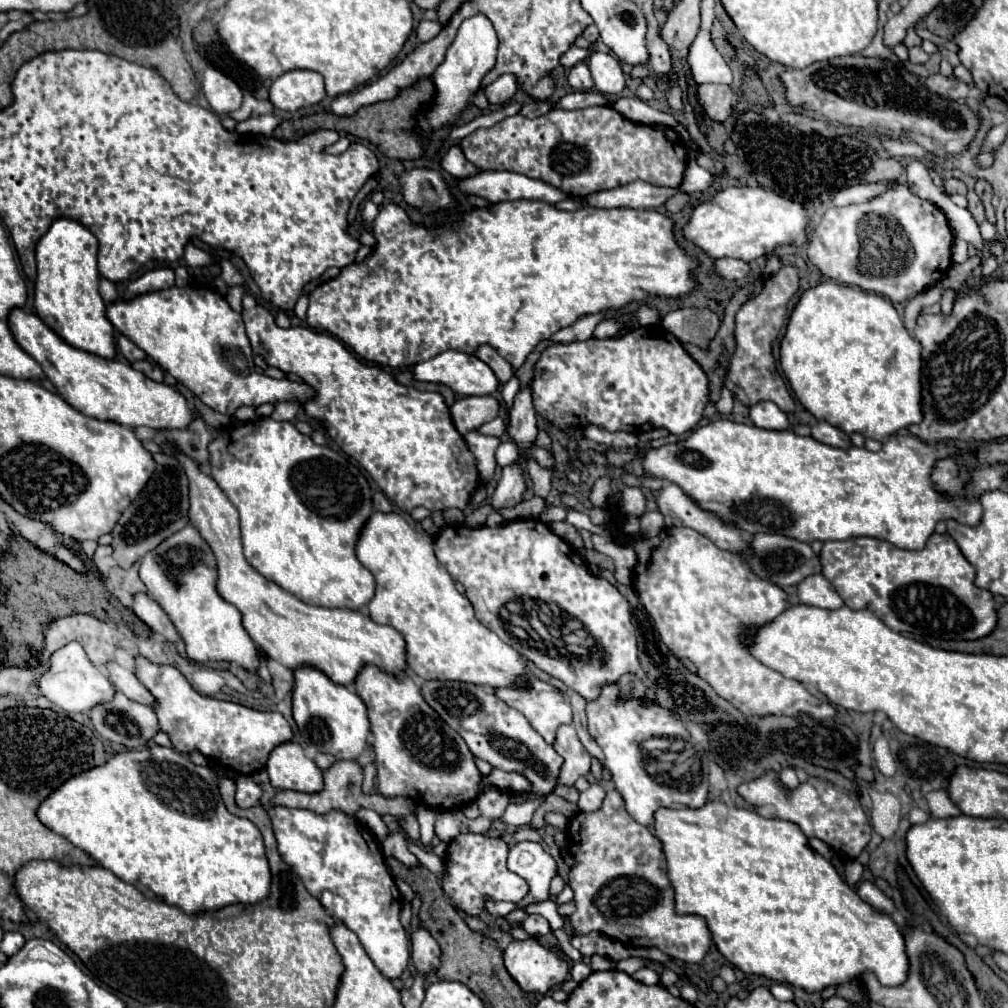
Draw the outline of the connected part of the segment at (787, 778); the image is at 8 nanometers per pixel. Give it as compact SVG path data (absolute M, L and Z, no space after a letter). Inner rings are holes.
M785 768L781 774L779 774L779 780L781 784L787 788L787 790L795 790L799 786L799 778L797 778L797 772L793 768Z

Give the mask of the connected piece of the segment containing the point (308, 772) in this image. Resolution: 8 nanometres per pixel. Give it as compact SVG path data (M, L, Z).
M283 742L273 748L265 764L269 780L279 790L319 792L323 788L321 770L303 754L297 742Z

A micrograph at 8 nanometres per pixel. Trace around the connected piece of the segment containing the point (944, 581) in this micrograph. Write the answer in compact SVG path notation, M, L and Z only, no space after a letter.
M931 534L927 540L927 546L923 550L903 550L903 548L895 548L889 542L877 540L877 538L851 538L851 540L841 540L841 542L825 542L823 550L819 554L821 560L821 574L835 586L837 594L841 596L841 600L851 608L851 610L871 610L873 614L877 614L877 618L881 618L891 630L895 632L903 632L903 634L911 634L911 636L933 636L933 638L945 638L945 640L977 640L987 636L997 622L997 614L995 614L995 602L993 602L993 594L989 590L977 588L973 584L975 580L975 568L967 562L967 558L961 554L959 546L955 544L955 540L949 534Z

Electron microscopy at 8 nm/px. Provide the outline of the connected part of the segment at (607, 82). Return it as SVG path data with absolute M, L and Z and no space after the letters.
M593 52L587 60L591 70L595 88L601 94L619 94L625 88L625 76L621 70L621 62L607 52Z

